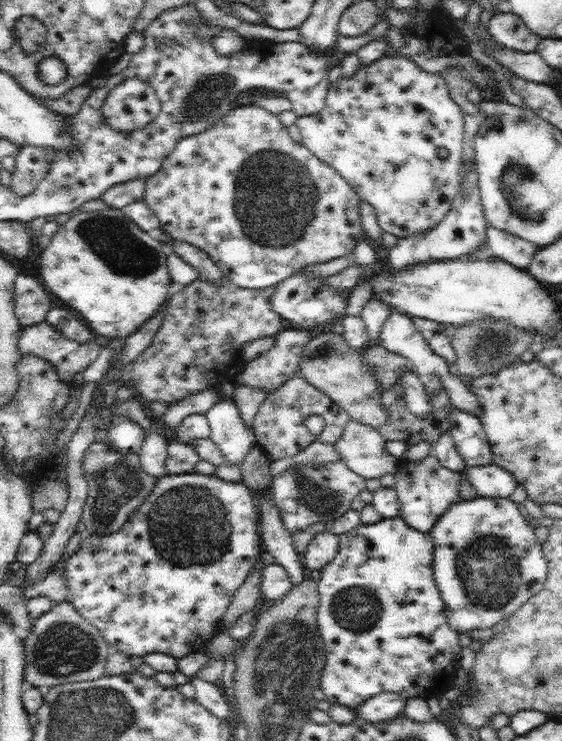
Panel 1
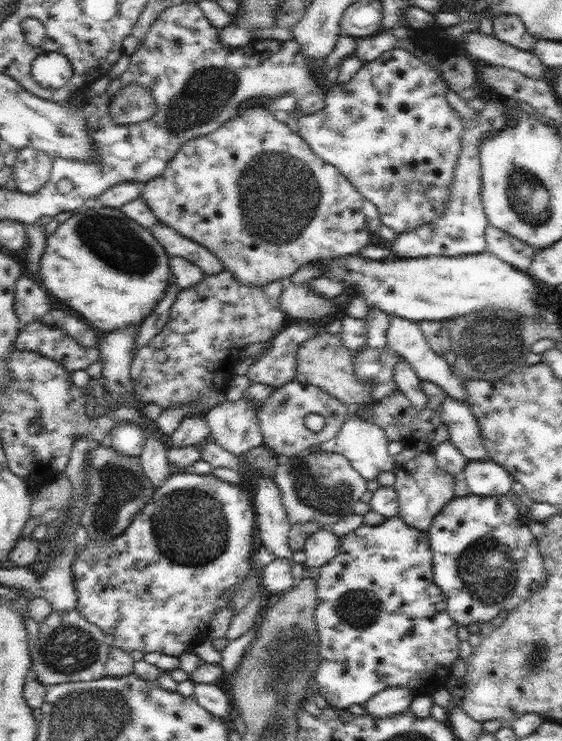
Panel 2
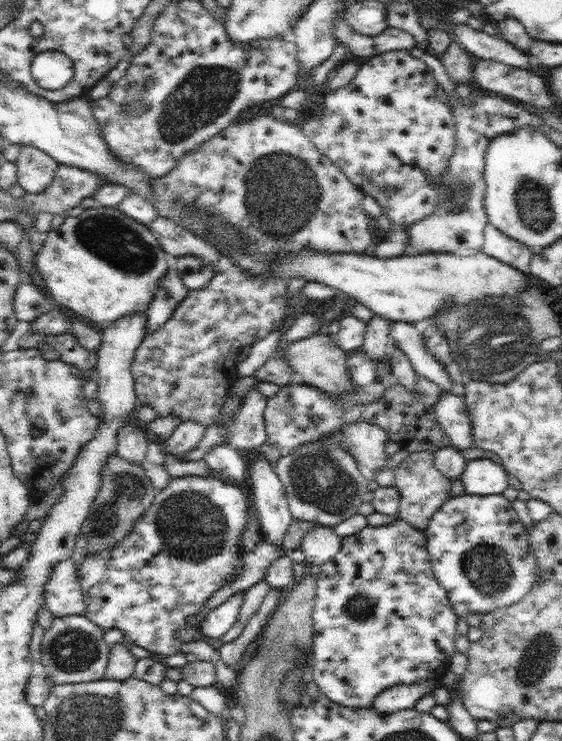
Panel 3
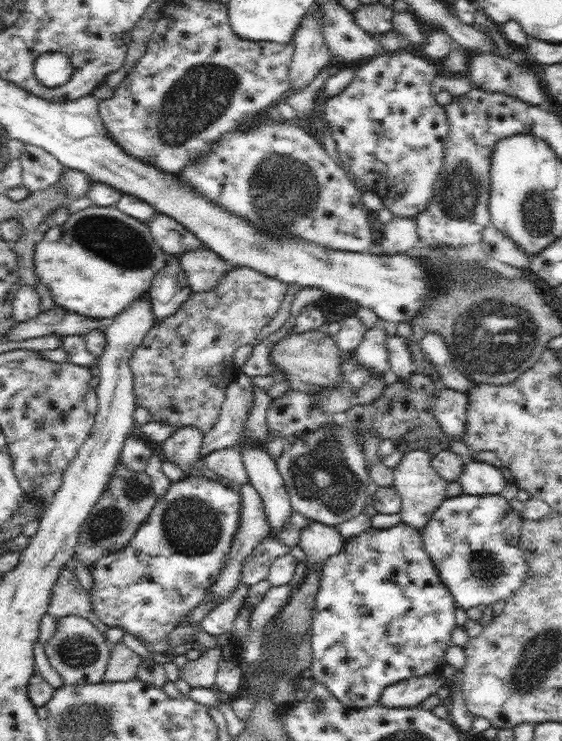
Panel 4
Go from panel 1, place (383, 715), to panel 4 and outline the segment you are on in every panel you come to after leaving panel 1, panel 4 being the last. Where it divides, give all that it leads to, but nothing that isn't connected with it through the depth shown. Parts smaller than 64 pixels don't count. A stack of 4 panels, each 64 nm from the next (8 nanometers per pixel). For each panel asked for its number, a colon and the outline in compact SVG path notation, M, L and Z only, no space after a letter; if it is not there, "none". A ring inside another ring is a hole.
2: M387 688L377 692L367 704L365 712L373 718L391 718L397 712L409 710L409 704L415 700L415 694L407 688Z
3: M419 682L419 684L407 684L407 686L391 686L385 688L383 692L379 692L377 698L373 698L373 710L377 710L379 714L393 714L399 710L415 710L415 702L431 696L431 692L435 688L439 688L441 684L433 684L433 682Z
4: M413 676L409 680L397 682L381 692L379 706L383 708L415 708L421 706L421 702L433 694L437 694L439 688L443 688L447 682L439 676Z

